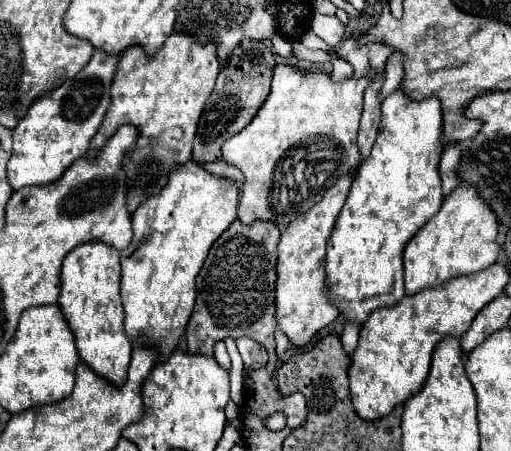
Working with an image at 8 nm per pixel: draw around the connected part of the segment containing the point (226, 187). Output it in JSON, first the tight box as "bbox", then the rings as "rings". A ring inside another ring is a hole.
{"bbox":[121,161,239,363],"rings":[[[187,161],[187,165],[175,165],[175,169],[171,169],[171,177],[169,177],[167,185],[163,187],[163,193],[159,193],[159,197],[147,197],[147,201],[143,201],[143,205],[139,205],[139,211],[133,213],[133,239],[131,239],[129,247],[123,249],[123,253],[121,253],[121,299],[123,299],[123,307],[125,307],[125,331],[131,337],[131,341],[135,341],[139,335],[145,335],[147,341],[161,353],[159,363],[169,357],[169,353],[179,345],[179,341],[185,333],[185,325],[193,313],[193,303],[195,303],[195,277],[197,277],[203,261],[207,259],[207,253],[209,253],[213,241],[237,219],[237,199],[239,199],[239,189],[233,179],[213,175],[201,163]]]}

